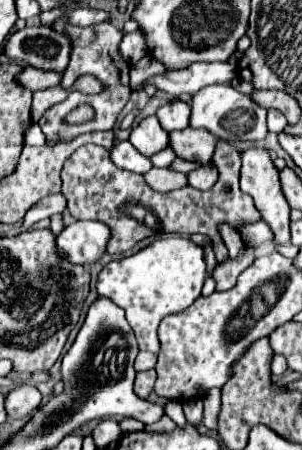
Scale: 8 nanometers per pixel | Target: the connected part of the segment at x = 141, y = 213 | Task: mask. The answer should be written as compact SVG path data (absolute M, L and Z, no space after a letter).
M218 139L211 163L218 170L218 180L212 189L198 191L182 187L170 193L158 193L144 183L142 175L118 169L106 149L100 149L98 145L82 145L64 163L62 195L68 199L68 211L74 219L102 221L112 229L112 241L108 243L110 255L122 255L138 241L152 235L178 233L188 237L192 233L200 233L210 237L218 263L224 263L228 259L228 249L218 227L228 223L238 231L244 223L260 221L262 217L254 207L252 197L240 191L240 153L228 141Z

